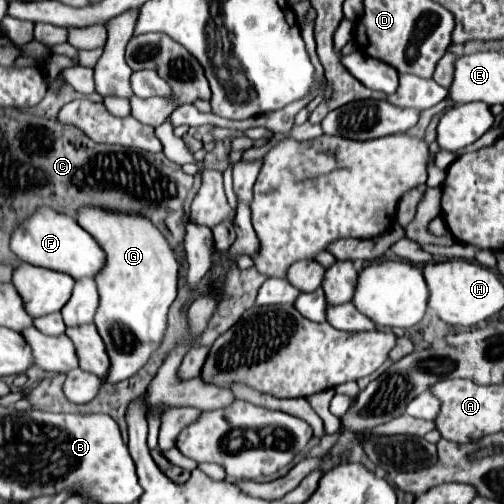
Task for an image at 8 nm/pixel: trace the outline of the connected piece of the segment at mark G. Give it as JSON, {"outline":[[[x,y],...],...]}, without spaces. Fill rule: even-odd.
{"outline":[[[82,208],[78,214],[80,214],[78,222],[82,224],[82,228],[88,234],[92,234],[106,252],[106,266],[96,276],[96,284],[100,292],[100,306],[98,306],[94,324],[102,340],[106,342],[106,350],[112,362],[112,368],[106,380],[120,382],[140,372],[140,368],[144,368],[144,364],[152,358],[152,354],[160,348],[164,340],[166,324],[168,324],[168,310],[172,302],[176,300],[176,292],[178,292],[178,264],[166,238],[144,216],[112,214],[102,208]]]}

